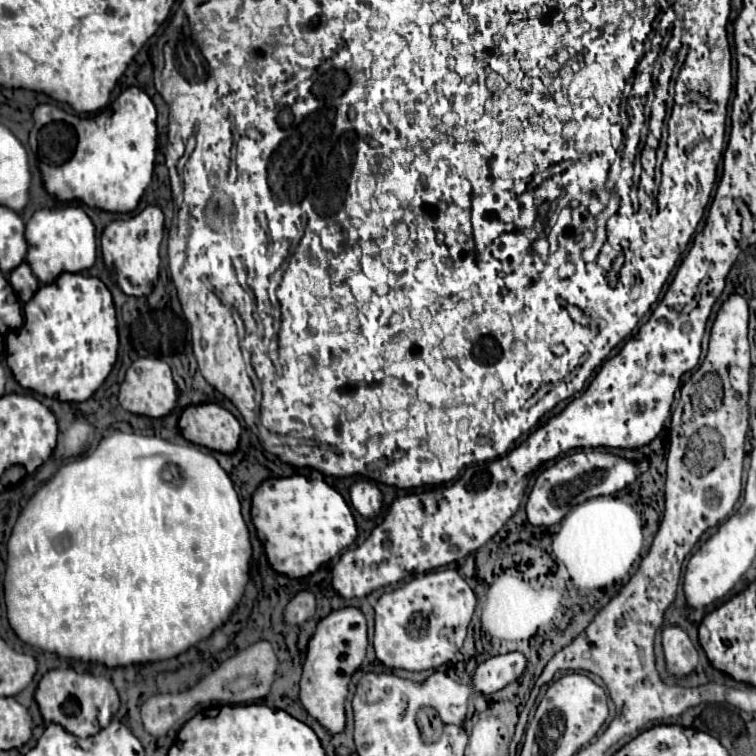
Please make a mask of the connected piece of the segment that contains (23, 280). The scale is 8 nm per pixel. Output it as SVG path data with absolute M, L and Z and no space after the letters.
M27 262L19 264L19 266L11 272L9 282L13 284L13 290L17 292L17 298L19 298L21 302L27 302L27 300L37 292L37 288L39 288L39 280L33 276L33 272L31 272L31 268L29 268Z

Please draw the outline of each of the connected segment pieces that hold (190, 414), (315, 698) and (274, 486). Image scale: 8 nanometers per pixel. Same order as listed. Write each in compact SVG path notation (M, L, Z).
M213 402L187 406L179 418L179 430L189 442L217 452L233 452L241 434L237 418Z
M343 608L331 612L317 624L313 638L309 640L307 660L303 664L303 678L301 678L301 692L299 700L323 728L333 734L345 730L345 700L349 692L349 682L353 672L361 666L367 654L367 624L365 616L357 608Z
M305 476L265 480L253 494L251 520L275 572L289 578L313 574L357 538L357 526L345 498L323 480Z

